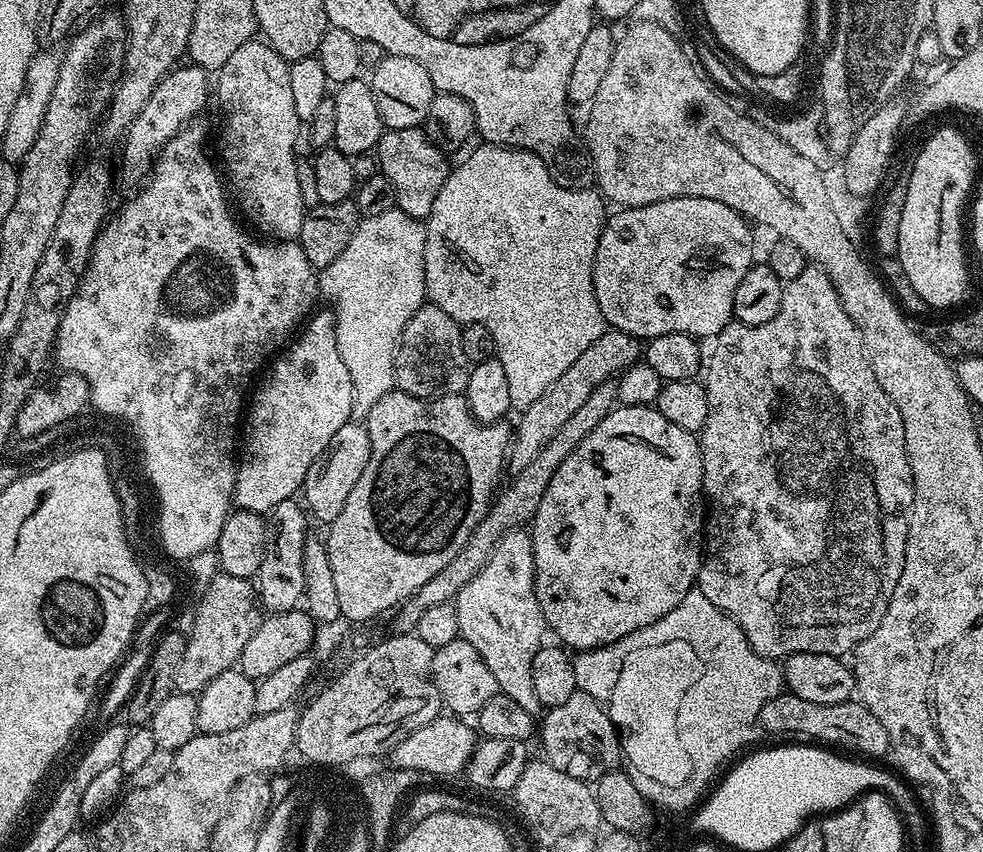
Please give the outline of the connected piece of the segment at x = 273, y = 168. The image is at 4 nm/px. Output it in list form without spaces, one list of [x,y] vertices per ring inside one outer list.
[[[256,38],[248,40],[215,73],[214,100],[220,103],[224,115],[219,163],[238,212],[240,207],[239,215],[261,237],[276,242],[295,241],[306,209],[298,187],[294,138],[301,121],[298,110],[294,110],[289,61],[279,56],[271,44]]]

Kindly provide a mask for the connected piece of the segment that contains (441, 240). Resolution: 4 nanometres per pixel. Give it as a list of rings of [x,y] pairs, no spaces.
[[[481,143],[481,148],[476,148],[460,165],[453,167],[448,173],[446,182],[442,182],[442,190],[438,190],[438,198],[434,198],[434,206],[430,206],[430,214],[426,221],[426,246],[424,247],[424,273],[426,274],[426,296],[431,304],[438,306],[438,310],[443,310],[446,314],[450,314],[450,318],[454,318],[457,324],[463,326],[466,324],[481,324],[486,326],[486,330],[490,330],[490,334],[496,343],[496,356],[502,362],[502,370],[506,370],[506,383],[510,386],[510,402],[513,409],[523,410],[530,406],[530,402],[534,402],[537,398],[542,398],[542,394],[546,394],[546,390],[550,390],[550,386],[554,386],[554,382],[558,382],[558,378],[568,367],[576,361],[578,354],[585,352],[589,346],[602,338],[602,334],[606,330],[606,323],[602,316],[602,312],[598,306],[598,298],[595,297],[594,282],[592,281],[592,271],[594,270],[595,254],[598,251],[598,240],[602,234],[603,226],[606,219],[606,211],[604,212],[604,204],[606,200],[599,191],[592,188],[563,188],[558,186],[556,177],[548,171],[548,167],[544,165],[543,160],[528,152],[525,148],[514,148],[502,144]]]

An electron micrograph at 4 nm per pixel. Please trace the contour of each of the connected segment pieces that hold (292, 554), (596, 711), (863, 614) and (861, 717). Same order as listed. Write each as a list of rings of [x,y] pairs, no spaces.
[[[293,498],[286,502],[278,502],[278,506],[274,506],[272,511],[267,513],[266,519],[268,521],[266,558],[262,558],[262,566],[256,571],[254,577],[256,595],[259,603],[269,613],[290,612],[304,598],[302,554],[310,539],[310,533],[308,533],[310,516],[303,503]]]
[[[579,690],[570,694],[570,698],[566,698],[566,702],[562,702],[562,706],[547,709],[543,713],[542,722],[544,722],[544,729],[541,732],[539,729],[538,736],[544,739],[543,755],[555,768],[562,770],[562,774],[570,774],[570,778],[578,778],[585,782],[595,782],[608,772],[613,771],[619,765],[616,763],[621,763],[621,733],[613,724],[612,719],[608,717],[608,711],[596,701],[595,695]]]
[[[819,266],[804,268],[802,274],[798,274],[798,278],[785,283],[782,290],[782,306],[778,306],[778,314],[774,314],[774,318],[770,318],[770,322],[762,322],[758,326],[750,326],[739,322],[730,323],[714,337],[713,344],[716,345],[712,348],[712,361],[709,364],[707,361],[706,364],[706,376],[708,372],[706,387],[712,413],[706,418],[706,426],[698,433],[701,450],[700,457],[704,463],[704,495],[706,497],[706,523],[703,530],[706,539],[702,549],[703,559],[700,562],[698,590],[702,594],[706,594],[706,598],[710,598],[710,602],[714,602],[714,606],[718,606],[718,610],[722,610],[730,618],[734,618],[734,622],[738,622],[742,634],[746,634],[750,646],[758,654],[762,654],[766,658],[779,661],[781,658],[787,658],[799,652],[830,654],[841,658],[847,657],[847,652],[849,655],[863,640],[870,638],[870,634],[874,634],[874,630],[878,630],[878,622],[882,622],[882,614],[886,614],[886,610],[890,606],[894,586],[898,586],[898,578],[902,578],[902,570],[906,562],[908,514],[912,510],[914,486],[912,485],[910,458],[906,454],[906,430],[902,426],[902,414],[898,414],[898,406],[894,406],[894,402],[890,402],[886,390],[882,390],[882,386],[878,386],[878,378],[874,378],[874,370],[870,366],[868,355],[864,352],[862,334],[858,330],[858,326],[854,326],[850,314],[846,314],[846,310],[836,293],[836,287],[832,285],[831,278]]]
[[[781,694],[770,698],[770,702],[762,706],[759,725],[767,735],[769,732],[772,736],[797,736],[800,739],[797,741],[800,742],[811,742],[813,745],[827,746],[832,750],[859,754],[864,758],[887,757],[890,752],[886,726],[882,726],[882,722],[878,722],[878,718],[874,718],[867,706],[856,698],[841,704],[823,704],[806,702],[806,698],[791,694]]]

